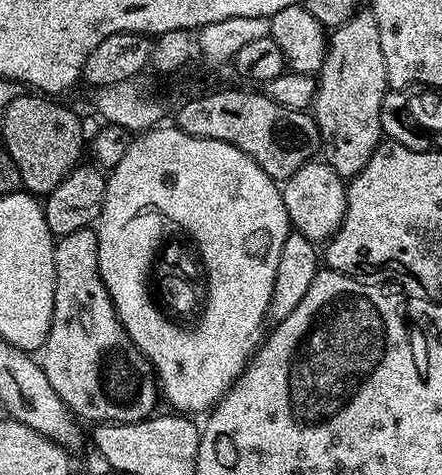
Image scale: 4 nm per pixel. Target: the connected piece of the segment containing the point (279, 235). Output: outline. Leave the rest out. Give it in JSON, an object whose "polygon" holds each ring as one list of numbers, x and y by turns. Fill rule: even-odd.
{"polygon":[[155,127,155,128,153,128,153,129,151,129,151,130,149,130,149,131,146,131,146,132,143,132,143,133,142,133,142,134,141,134,141,135,138,135,138,136,135,136,135,137,134,137,134,138,133,138,133,140,131,140,131,142,130,142,130,146,129,146,129,147,128,147,128,155,124,155,124,159,120,159,120,163,116,163,116,167,115,167,115,168,114,168,114,169,111,169,111,170,109,170,109,173,108,173,108,176,107,176,107,178,106,178,106,194,105,194,105,195,104,195,104,203,103,203,103,204,102,204,102,212,101,212,101,213,99,213,99,215,98,215,98,220,97,220,97,222,96,222,96,232,97,232,97,235,98,235,98,266,99,266,99,267,100,267,100,275,101,275,101,276,102,276,102,282,103,282,103,283,104,283,104,287,108,287,108,295,109,295,109,296,110,296,110,298,111,298,111,299,112,299,112,303,113,303,113,304,114,304,114,306,115,306,115,307,116,307,116,315,117,315,117,316,118,316,118,318,119,318,119,319,120,319,120,323,121,323,121,324,122,324,122,326,123,326,123,327,124,327,124,331,125,331,125,332,126,332,126,333,127,333,127,334,128,334,128,335,129,335,129,336,130,336,130,338,131,338,131,339,132,339,132,343,133,343,133,344,134,344,134,345,135,345,135,347,137,347,137,349,139,349,139,351,141,351,141,352,142,352,142,354,143,354,143,355,144,355,144,356,145,356,145,357,146,357,146,360,147,360,147,361,149,361,149,362,150,362,150,368,151,368,151,369,153,369,153,370,154,370,154,372,155,372,155,374,156,374,156,380,157,380,157,382,158,382,158,388,159,388,159,390,160,390,160,393,161,393,161,396,162,396,162,397,163,397,163,398,164,398,164,401,167,401,167,403,168,403,168,404,170,404,170,405,167,405,167,406,169,406,169,408,170,408,170,409,171,409,171,410,174,410,174,411,177,411,177,412,178,412,178,413,179,413,179,414,182,414,182,415,195,415,195,414,194,414,194,413,202,413,202,412,203,412,203,413,202,413,202,414,205,414,205,413,206,413,206,412,207,412,207,411,209,411,209,410,211,410,211,409,213,409,213,408,214,408,214,406,215,406,215,405,217,405,217,403,218,403,218,401,219,401,219,400,221,400,221,398,222,398,222,397,223,397,223,395,225,395,225,394,226,394,226,393,227,393,227,391,229,391,229,389,231,389,231,388,232,388,232,387,233,387,233,385,234,385,234,380,235,380,235,379,236,379,236,378,237,378,237,377,238,377,238,376,239,376,239,375,240,375,240,374,242,374,242,373,243,373,243,371,244,371,244,370,246,370,246,364,247,364,247,363,249,363,249,362,250,362,250,359,251,359,251,357,253,357,253,356,254,356,254,354,255,354,255,353,257,353,257,351,258,351,258,347,259,347,259,345,261,345,261,344,262,344,262,342,263,342,263,340,264,340,264,328,263,328,263,329,262,329,262,324,264,324,264,323,265,323,265,324,267,324,267,321,268,321,268,314,269,314,269,311,270,311,270,300,271,300,271,299,272,299,272,287,273,287,273,286,274,286,274,280,275,280,275,279,276,279,276,267,277,267,277,266,278,266,278,264,279,264,279,263,280,263,280,247,284,247,284,239,285,239,285,238,286,238,286,236,287,236,287,235,288,235,288,234,289,234,289,233,291,233,291,231,292,231,292,226,291,226,291,224,290,224,290,220,289,220,289,219,288,219,288,211,287,211,287,210,286,210,286,208,285,208,285,207,284,207,284,199,283,199,283,198,282,198,282,190,281,190,281,188,280,188,280,185,279,185,279,182,276,182,276,181,274,181,274,180,273,180,273,179,271,179,271,178,270,178,270,176,268,176,268,174,266,174,266,172,264,172,264,170,263,170,263,169,261,169,261,168,260,168,260,166,258,166,258,165,257,165,257,163,256,163,256,162,254,162,254,161,253,161,253,160,252,160,252,158,251,158,251,157,249,157,249,155,248,155,248,154,247,154,247,153,245,153,245,152,244,152,244,151,240,151,240,150,239,150,239,149,237,149,237,148,236,148,236,147,232,147,232,143,220,143,220,139,204,139,204,138,203,138,203,137,197,137,197,136,196,136,196,135,188,135,188,134,187,134,187,133,185,133,185,132,184,132,184,131,180,131,180,130,179,130,179,129,177,129,177,128,176,128,176,127,169,127,169,128,170,128,170,129,162,129,162,128,163,128,163,127],[162,217,167,217,167,219,168,219,168,220,170,220,170,221,171,221,171,223,172,223,172,224,174,224,174,225,179,225,179,227,180,227,180,228,182,228,182,229,183,229,183,231,184,231,184,232,186,232,186,233,187,233,187,235,188,235,188,236,190,236,190,237,191,237,191,239,190,239,190,238,189,238,189,240,190,240,190,241,191,241,191,242,192,242,192,245,193,245,193,248,194,248,194,249,195,249,195,250,196,250,196,253,197,253,197,256,198,256,198,257,199,257,199,258,200,258,200,265,201,265,201,268,202,268,202,269,203,269,203,270,204,270,204,282,205,282,205,296,204,296,204,304,203,304,203,305,202,305,202,306,201,306,201,309,200,309,200,316,199,316,199,317,198,317,198,318,197,318,197,321,198,321,198,320,199,320,199,321,198,321,198,326,196,326,196,327,195,327,195,329,181,329,181,327,180,327,180,326,178,326,178,325,181,325,181,324,179,324,179,322,178,322,178,321,177,321,177,320,174,320,174,319,171,319,171,318,170,318,170,317,169,317,169,316,167,316,167,314,166,314,166,313,165,313,165,312,163,312,163,310,162,310,162,309,161,309,161,308,159,308,159,306,158,306,158,305,157,305,157,304,156,304,156,301,155,301,155,298,154,298,154,297,153,297,153,296,152,296,152,289,151,289,151,286,150,286,150,285,149,285,149,284,148,284,148,282,149,282,149,281,150,281,150,280,151,280,151,277,152,277,152,266,153,266,153,265,154,265,154,264,155,264,155,261,156,261,156,254,157,254,157,253,158,253,158,252,159,252,159,249,160,249,160,246,161,246,161,245,162,245,162,244,163,244,163,241,162,241]]}

